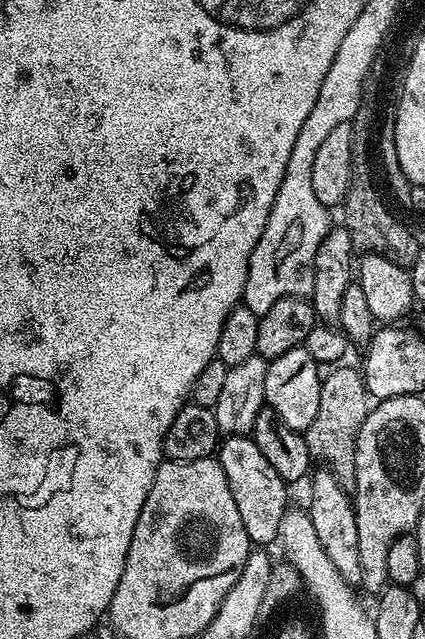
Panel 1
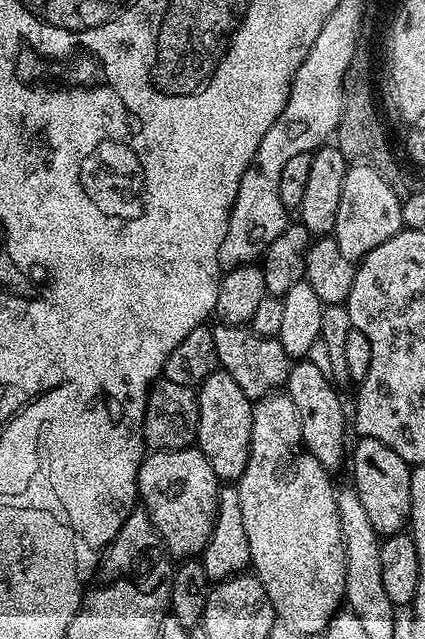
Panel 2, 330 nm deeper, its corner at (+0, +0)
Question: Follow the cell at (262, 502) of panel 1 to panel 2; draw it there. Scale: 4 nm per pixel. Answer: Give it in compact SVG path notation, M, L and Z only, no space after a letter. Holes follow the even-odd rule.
M217 370L202 382L196 392L198 402L198 426L195 447L210 462L217 481L238 482L250 458L250 430L252 429L253 401L242 394L242 386L230 378L230 374Z

